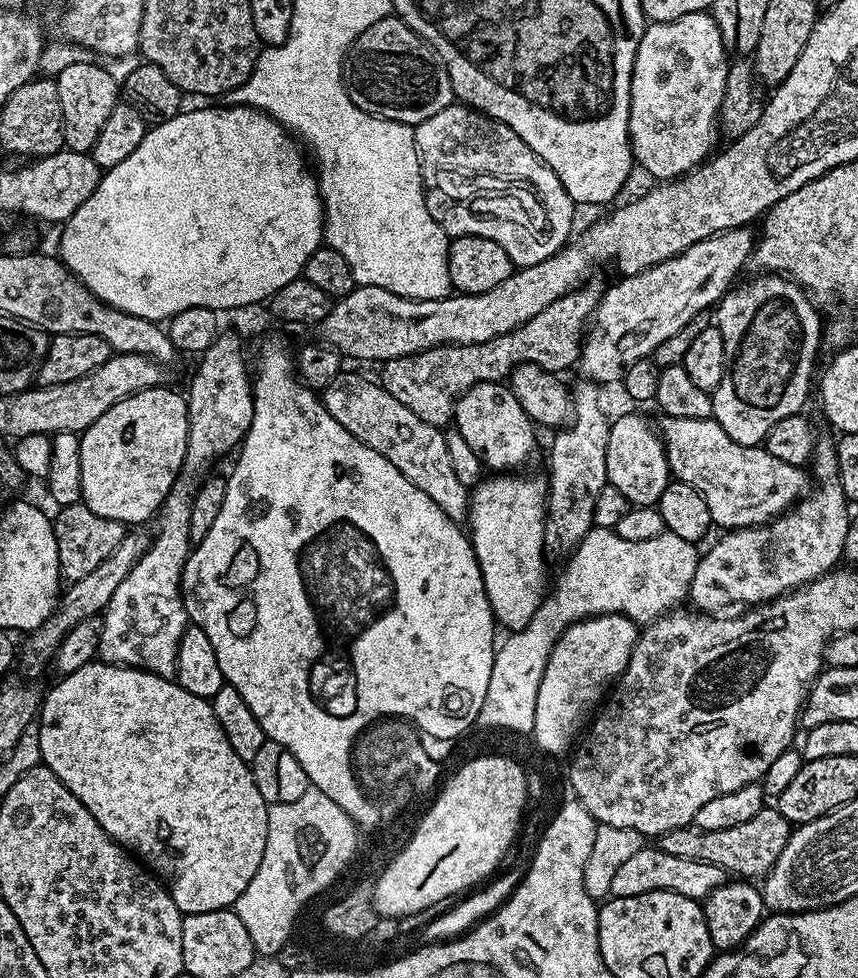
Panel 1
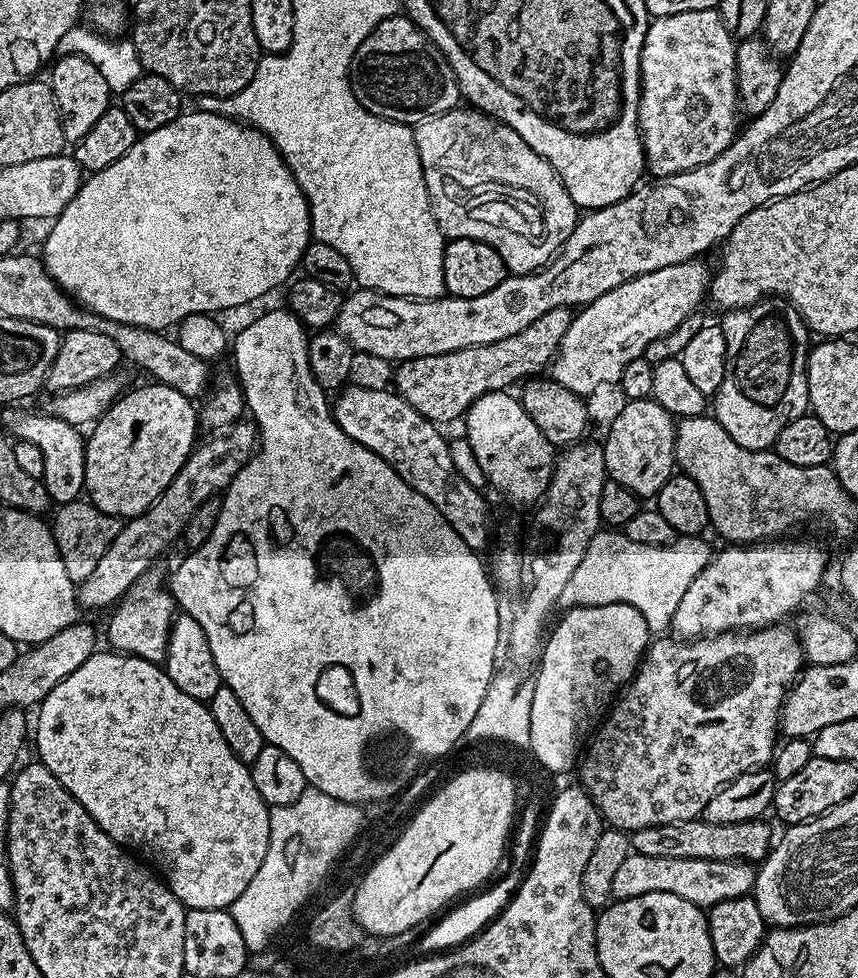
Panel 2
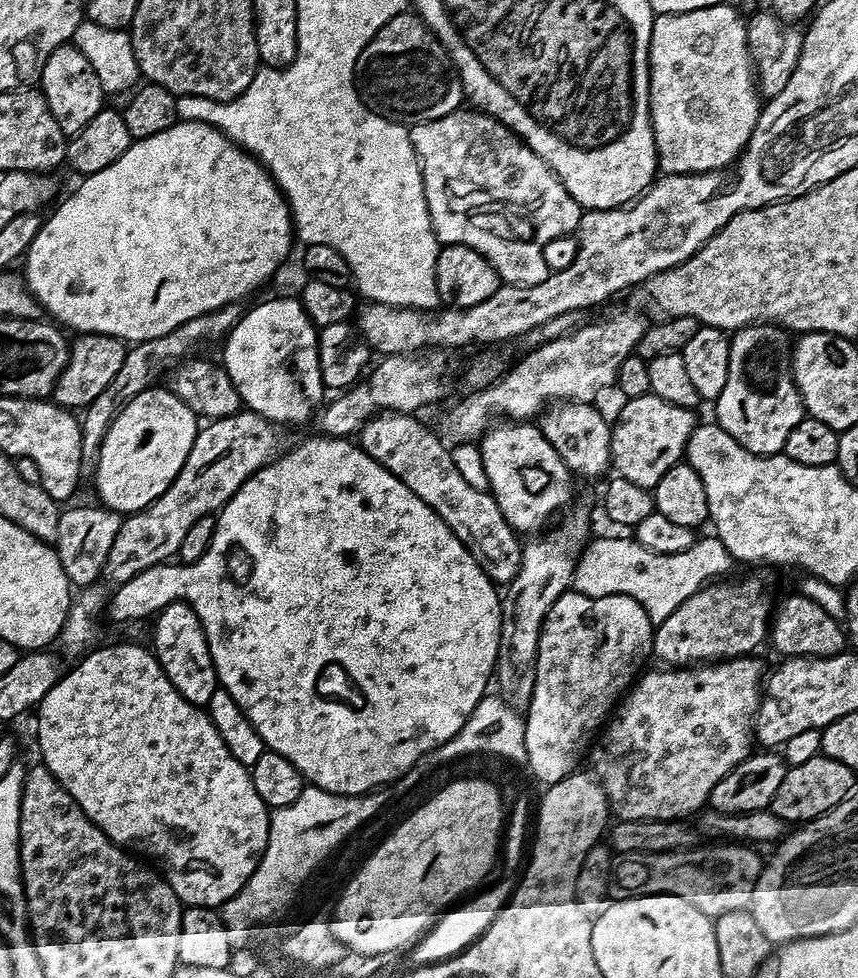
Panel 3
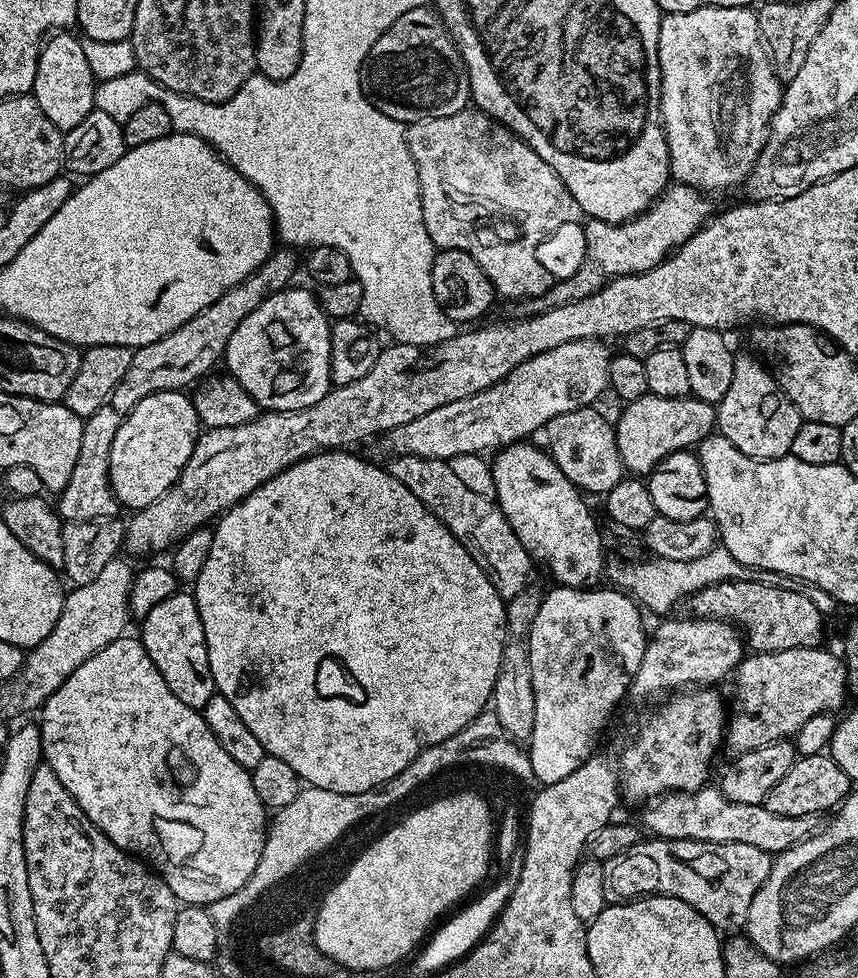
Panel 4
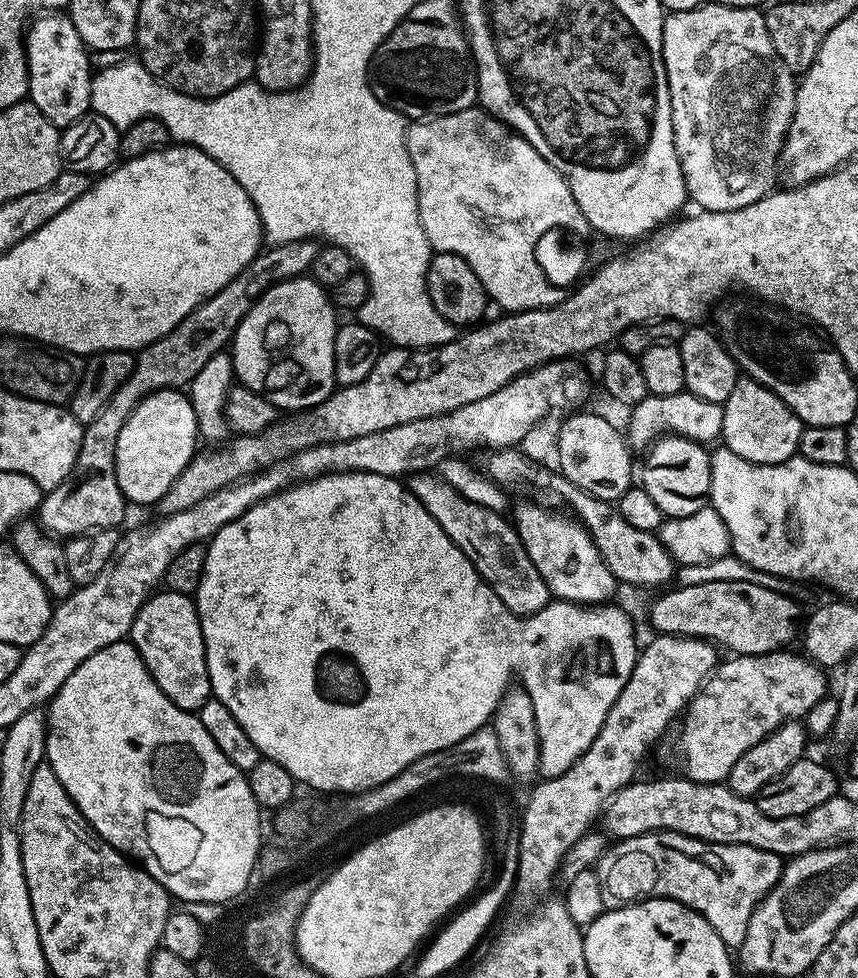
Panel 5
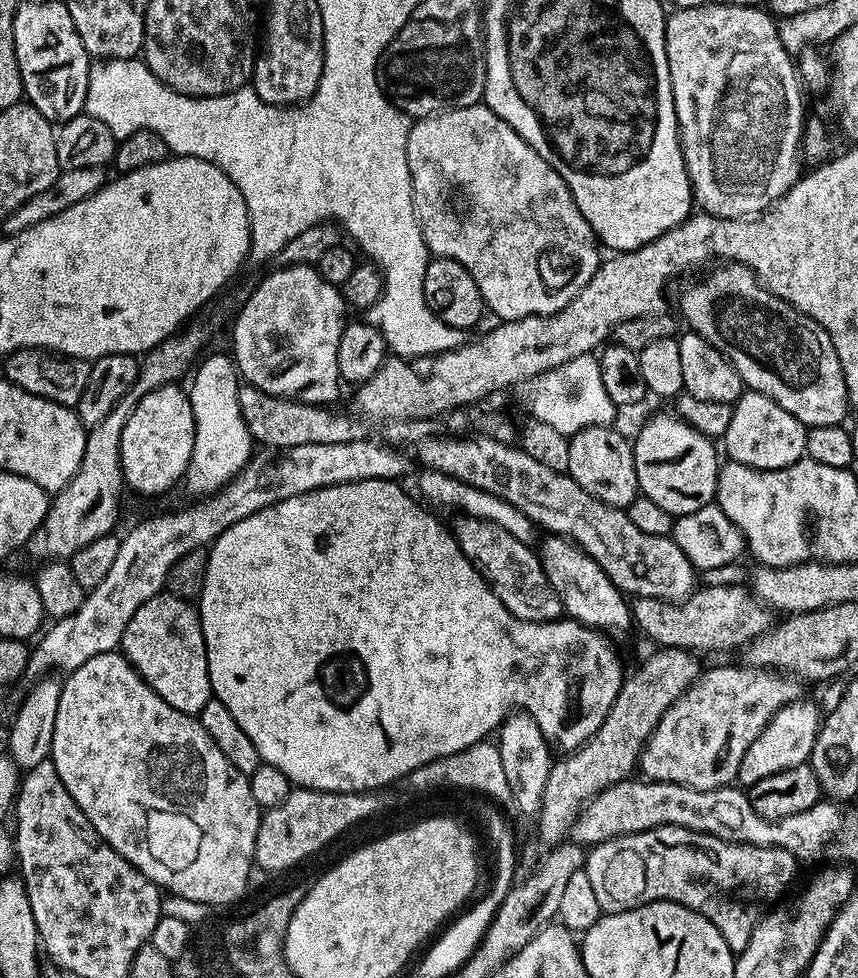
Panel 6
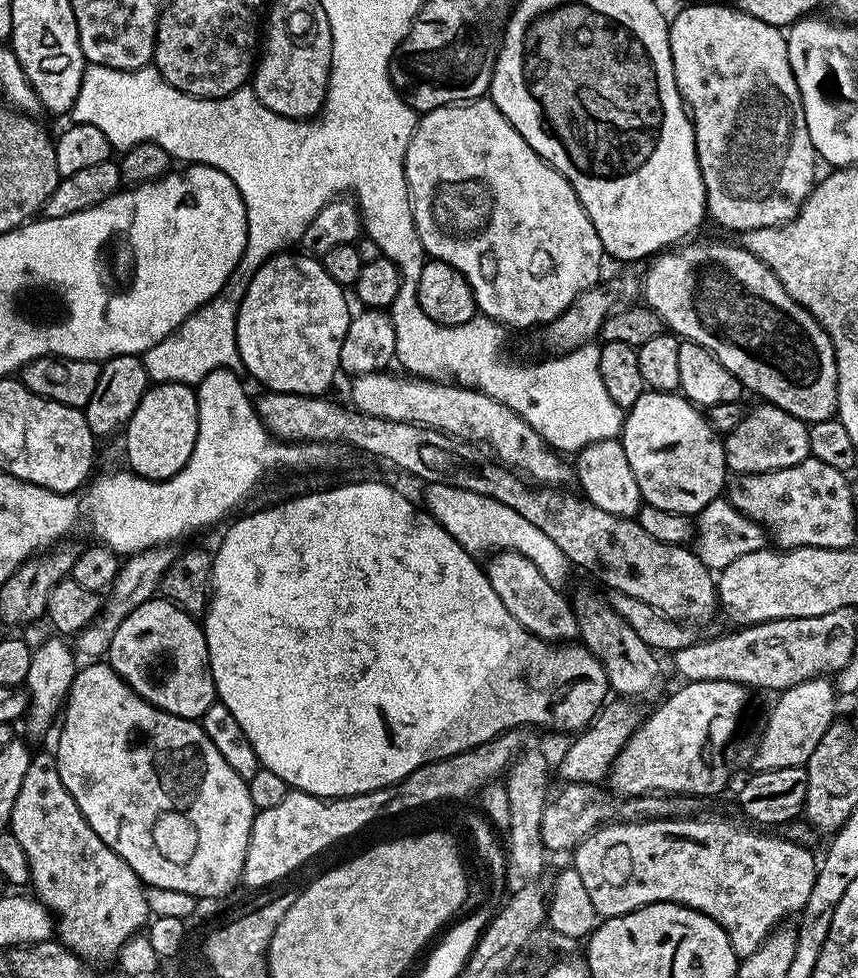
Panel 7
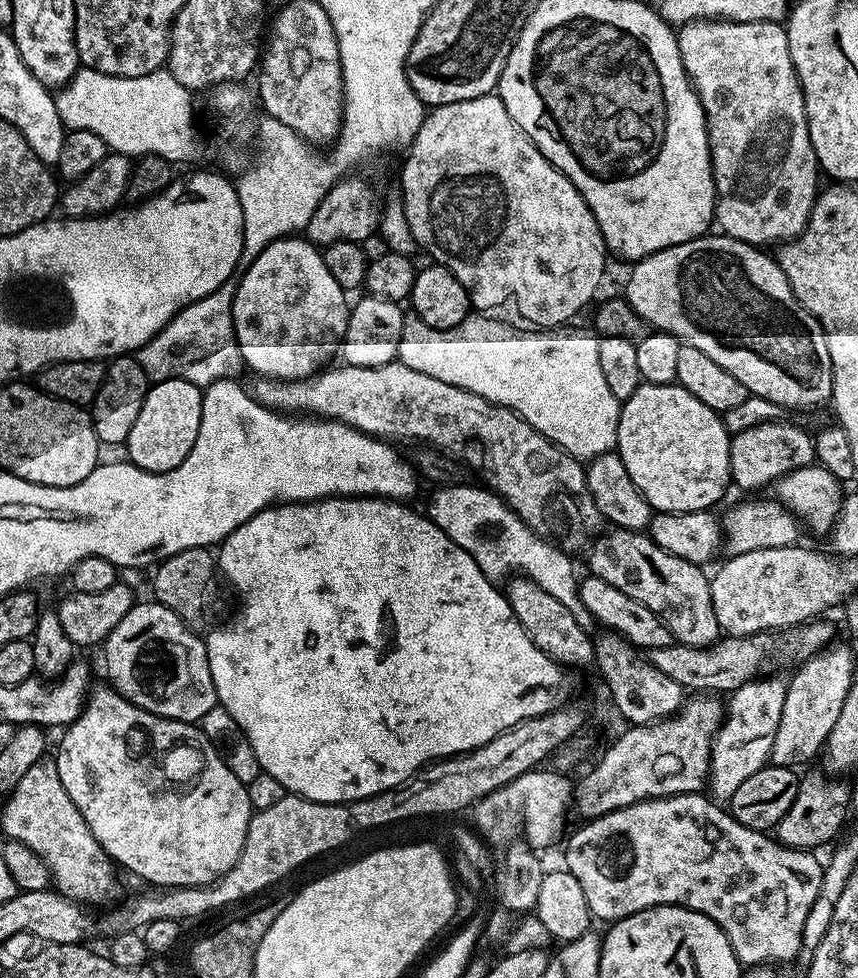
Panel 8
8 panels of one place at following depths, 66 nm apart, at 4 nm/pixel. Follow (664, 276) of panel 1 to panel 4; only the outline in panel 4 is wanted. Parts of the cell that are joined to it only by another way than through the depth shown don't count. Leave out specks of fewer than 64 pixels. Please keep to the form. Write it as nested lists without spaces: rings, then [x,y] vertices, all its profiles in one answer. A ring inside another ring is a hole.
[[[579,340],[554,346],[554,350],[546,350],[546,354],[538,354],[522,362],[508,377],[490,385],[486,391],[470,394],[470,398],[458,398],[458,402],[446,402],[446,406],[438,406],[438,410],[430,410],[430,414],[422,414],[422,418],[414,418],[402,426],[391,428],[386,433],[389,453],[420,456],[423,460],[450,461],[456,455],[487,454],[488,451],[491,453],[523,441],[531,437],[528,436],[531,432],[539,428],[541,431],[558,414],[595,405],[596,399],[609,389],[608,367],[614,352],[606,345],[604,340]]]

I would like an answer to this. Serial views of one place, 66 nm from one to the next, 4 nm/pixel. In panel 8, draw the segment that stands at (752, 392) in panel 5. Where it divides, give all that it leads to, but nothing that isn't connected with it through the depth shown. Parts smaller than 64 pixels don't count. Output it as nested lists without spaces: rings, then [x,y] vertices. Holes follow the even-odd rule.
[[[787,419],[771,420],[765,424],[754,426],[750,430],[742,430],[732,436],[730,446],[731,483],[745,488],[752,494],[755,488],[775,485],[786,474],[799,468],[805,468],[816,458],[816,446],[811,435],[807,436],[796,424],[787,424]]]

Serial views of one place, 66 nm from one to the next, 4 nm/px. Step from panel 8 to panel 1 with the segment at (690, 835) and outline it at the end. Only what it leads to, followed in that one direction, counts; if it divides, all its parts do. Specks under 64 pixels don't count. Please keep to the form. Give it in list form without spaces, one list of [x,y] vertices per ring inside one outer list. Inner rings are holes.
[[[645,846],[633,854],[615,873],[610,890],[612,896],[633,896],[647,892],[677,892],[700,902],[709,896],[718,886],[726,883],[726,873],[718,866],[706,862],[694,862],[694,858],[677,858],[675,854],[666,854],[659,846]]]

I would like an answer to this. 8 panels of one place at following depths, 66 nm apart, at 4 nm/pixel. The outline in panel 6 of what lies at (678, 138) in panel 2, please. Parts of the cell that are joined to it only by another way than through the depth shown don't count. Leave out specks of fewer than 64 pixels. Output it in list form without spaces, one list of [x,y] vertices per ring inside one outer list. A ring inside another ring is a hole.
[[[709,2],[706,6],[697,8],[676,8],[673,16],[671,13],[664,22],[664,41],[666,42],[666,58],[670,66],[670,86],[674,94],[676,125],[680,128],[680,148],[684,152],[684,165],[692,183],[692,199],[701,213],[718,218],[742,220],[750,216],[759,216],[760,213],[772,207],[777,200],[781,200],[802,175],[800,155],[806,127],[804,96],[800,93],[802,80],[798,75],[793,53],[788,52],[786,46],[782,46],[782,38],[776,29],[777,21],[763,7],[761,8],[751,8],[748,4]]]

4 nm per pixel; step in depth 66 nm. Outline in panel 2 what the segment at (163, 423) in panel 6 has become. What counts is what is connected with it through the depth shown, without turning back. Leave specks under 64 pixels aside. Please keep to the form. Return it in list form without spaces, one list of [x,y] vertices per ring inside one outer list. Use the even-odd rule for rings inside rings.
[[[147,383],[133,392],[125,391],[86,436],[86,496],[111,516],[131,518],[148,509],[182,470],[197,443],[198,412],[193,401],[165,384]]]

